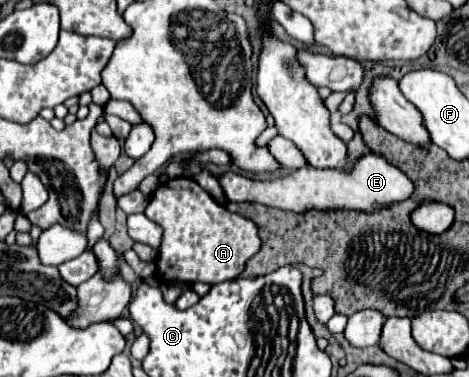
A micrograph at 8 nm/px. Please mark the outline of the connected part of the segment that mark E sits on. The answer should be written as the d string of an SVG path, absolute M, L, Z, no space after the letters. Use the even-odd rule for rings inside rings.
M367 152L363 158L355 160L351 170L319 170L303 166L283 178L271 178L271 180L255 180L229 170L217 176L217 180L229 202L259 202L265 206L293 210L293 212L307 212L311 208L313 210L349 208L349 210L375 212L393 202L407 200L413 192L413 182L401 170L397 170L395 166L391 166L379 154L373 152Z

